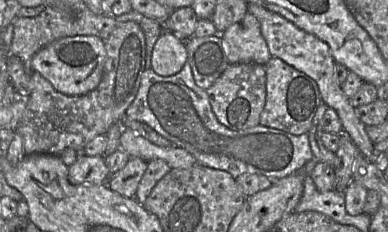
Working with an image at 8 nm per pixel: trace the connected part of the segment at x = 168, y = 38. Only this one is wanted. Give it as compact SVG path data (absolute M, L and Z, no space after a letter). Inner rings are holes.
M164 31L152 51L152 69L160 76L178 73L187 62L186 42L172 31Z

